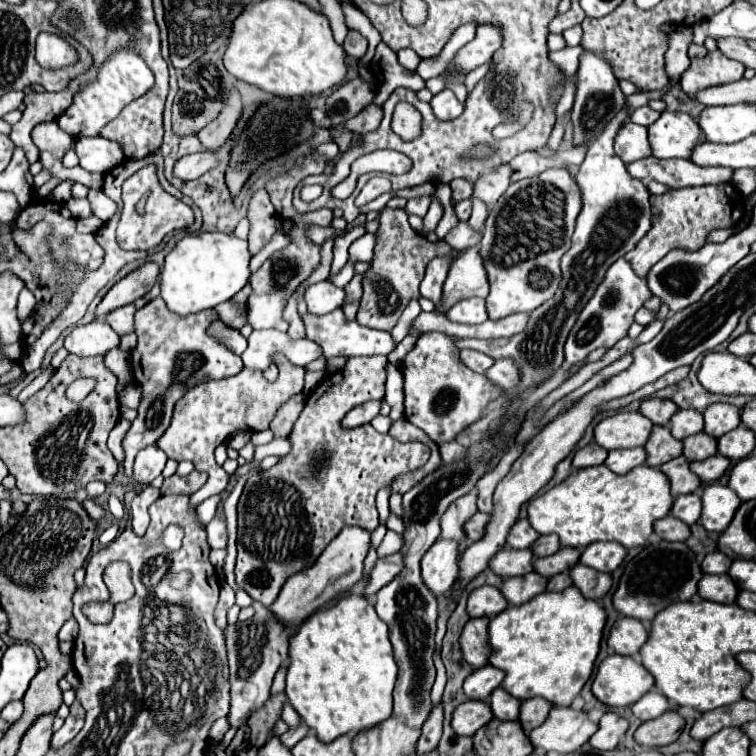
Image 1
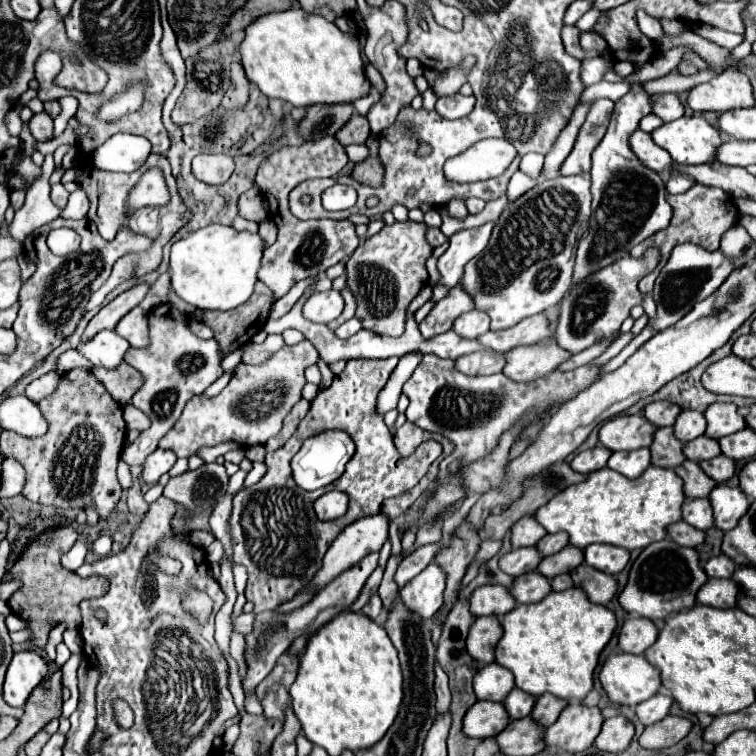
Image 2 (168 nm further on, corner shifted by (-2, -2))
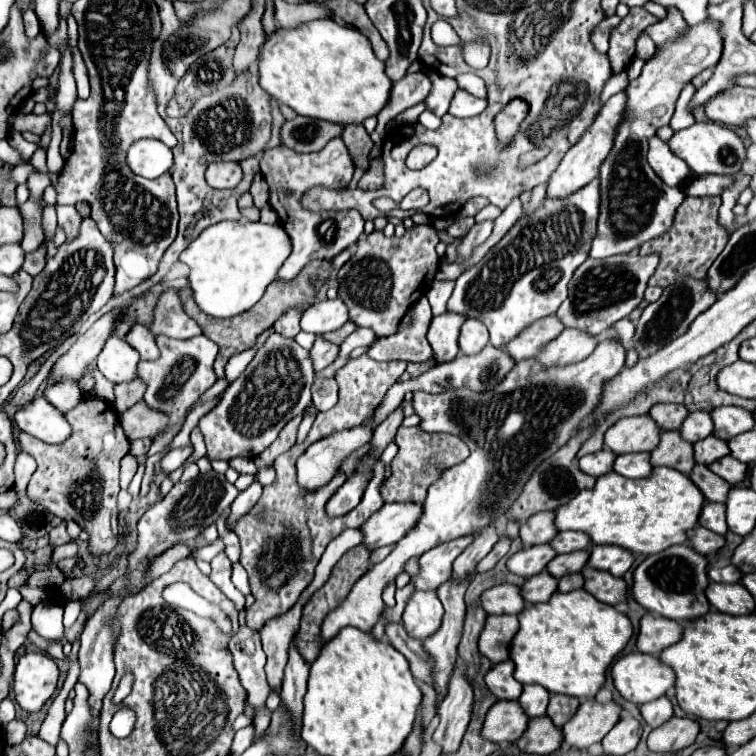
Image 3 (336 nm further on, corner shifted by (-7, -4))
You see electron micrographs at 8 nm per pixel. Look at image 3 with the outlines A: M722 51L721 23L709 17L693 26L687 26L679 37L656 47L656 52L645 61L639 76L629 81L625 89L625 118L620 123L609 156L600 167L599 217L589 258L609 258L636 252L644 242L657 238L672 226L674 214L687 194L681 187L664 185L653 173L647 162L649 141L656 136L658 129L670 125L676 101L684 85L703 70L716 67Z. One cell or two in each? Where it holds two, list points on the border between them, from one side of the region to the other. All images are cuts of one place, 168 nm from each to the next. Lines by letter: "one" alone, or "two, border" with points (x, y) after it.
A: one

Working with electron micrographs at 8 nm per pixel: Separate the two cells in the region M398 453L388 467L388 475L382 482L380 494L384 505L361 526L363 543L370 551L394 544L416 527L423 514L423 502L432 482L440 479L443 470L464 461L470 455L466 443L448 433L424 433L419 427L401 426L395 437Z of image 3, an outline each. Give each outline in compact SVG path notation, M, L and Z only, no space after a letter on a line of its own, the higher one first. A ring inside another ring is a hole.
M401 426L395 437L398 453L388 467L388 475L382 482L380 494L384 503L423 503L432 482L440 479L443 470L464 461L470 455L466 443L448 433L424 433L419 427Z
M395 502L384 503L368 521L361 526L363 543L370 551L394 544L416 527L423 514L423 503Z

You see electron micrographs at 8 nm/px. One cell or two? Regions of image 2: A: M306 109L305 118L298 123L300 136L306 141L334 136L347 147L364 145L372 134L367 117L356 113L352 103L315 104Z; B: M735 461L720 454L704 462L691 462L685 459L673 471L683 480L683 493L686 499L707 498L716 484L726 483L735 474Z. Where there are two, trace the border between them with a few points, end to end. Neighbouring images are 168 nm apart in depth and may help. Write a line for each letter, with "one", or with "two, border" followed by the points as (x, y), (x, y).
A: two, border (355, 113), (344, 124), (334, 135)
B: two, border (699, 463), (698, 465), (716, 483)

